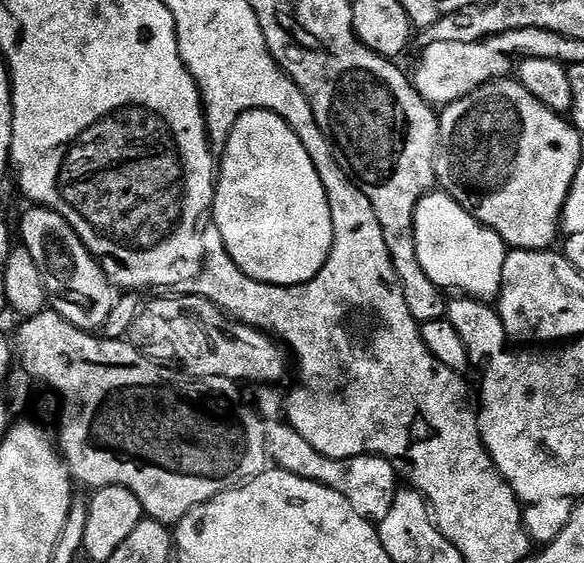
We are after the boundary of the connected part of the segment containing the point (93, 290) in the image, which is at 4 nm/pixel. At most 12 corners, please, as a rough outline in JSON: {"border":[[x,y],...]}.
{"border":[[56,210],[19,230],[50,309],[78,330],[109,319],[116,287]]}

